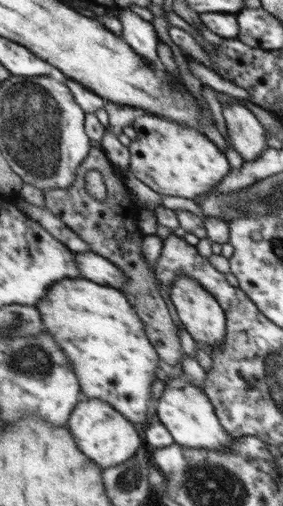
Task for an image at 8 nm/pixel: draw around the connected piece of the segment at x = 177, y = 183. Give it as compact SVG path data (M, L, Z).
M147 115L135 118L131 126L136 131L136 138L128 147L129 169L143 184L162 196L193 199L215 187L229 171L229 163L217 145L195 129Z

